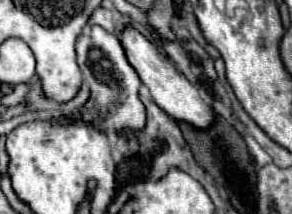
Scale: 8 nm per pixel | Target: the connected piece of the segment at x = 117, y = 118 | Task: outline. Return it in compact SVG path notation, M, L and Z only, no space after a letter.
M92 26L86 32L80 34L76 42L76 54L78 54L78 66L84 76L84 80L90 84L90 98L78 112L76 120L50 120L52 124L90 124L98 132L114 132L122 134L124 130L136 132L146 128L146 108L138 98L140 78L136 70L130 66L130 62L124 56L124 48L116 34L106 32L100 26Z

